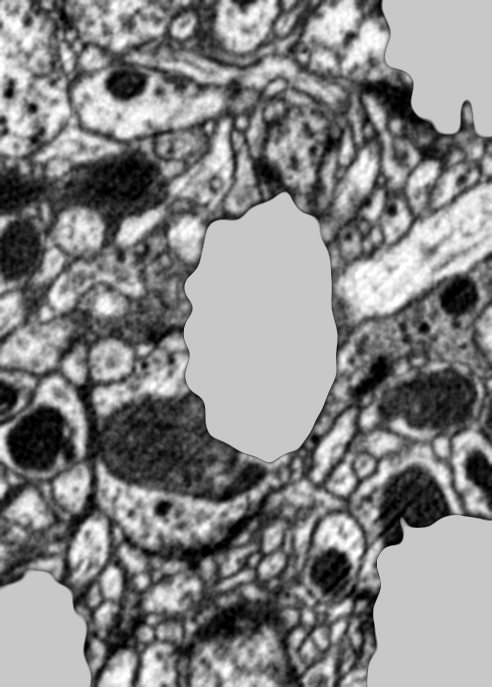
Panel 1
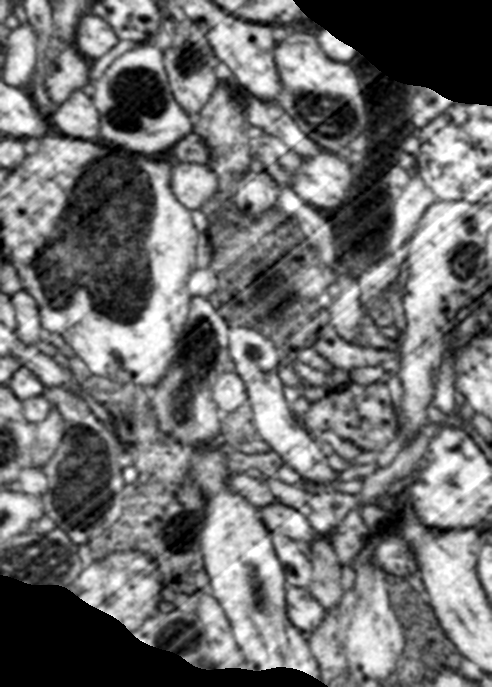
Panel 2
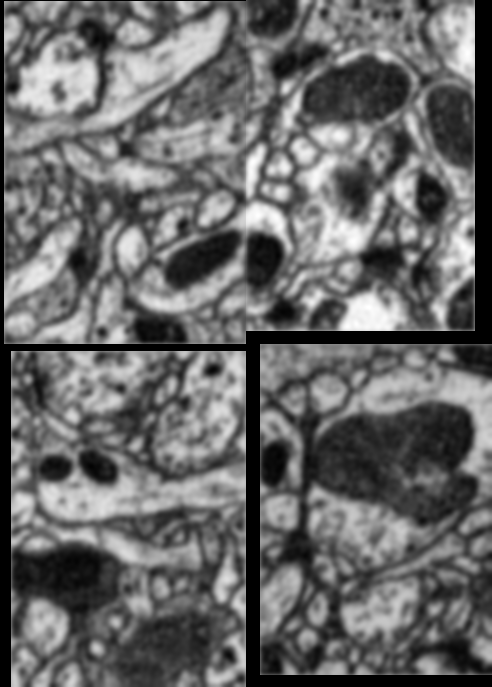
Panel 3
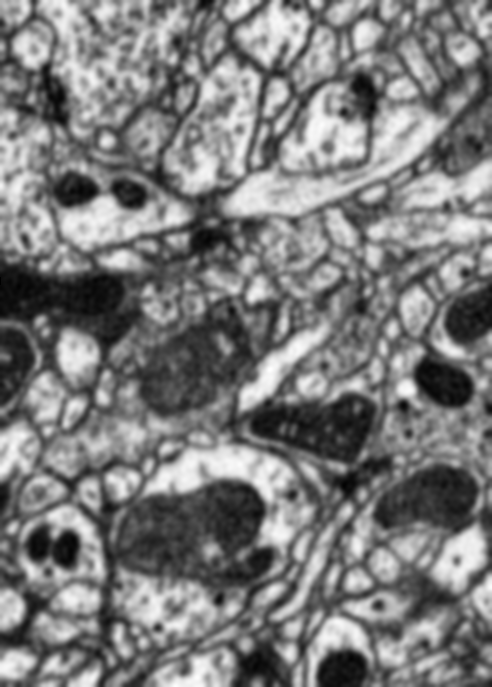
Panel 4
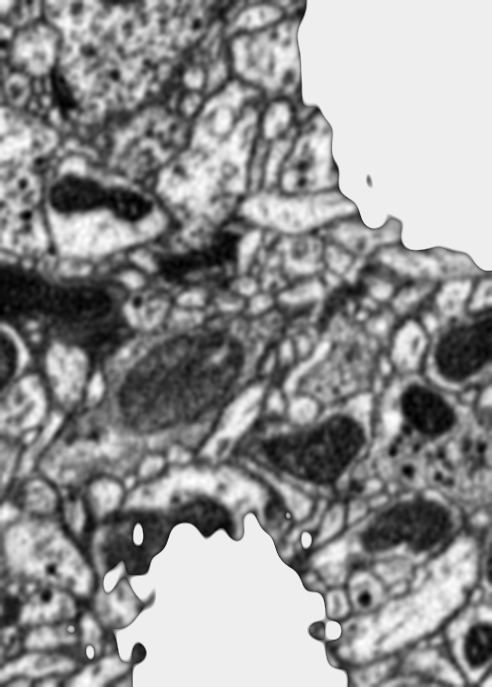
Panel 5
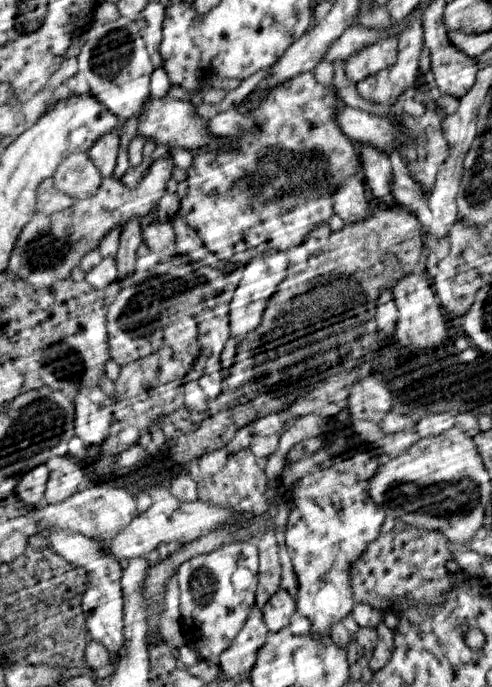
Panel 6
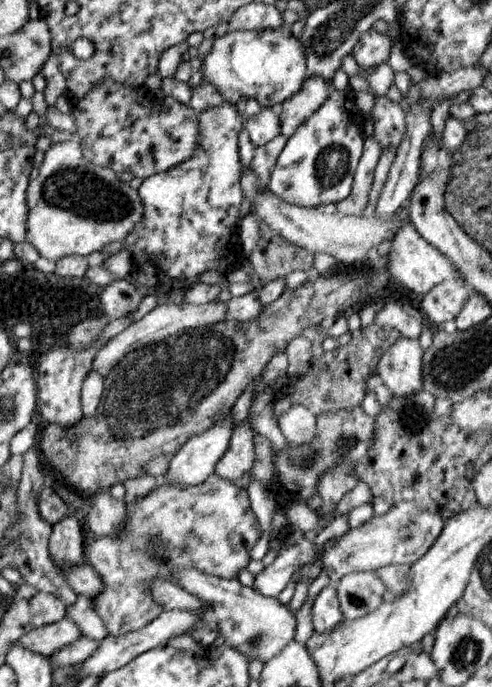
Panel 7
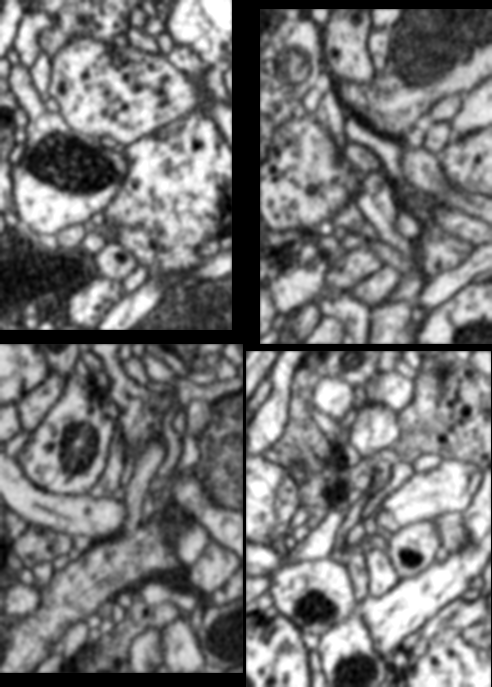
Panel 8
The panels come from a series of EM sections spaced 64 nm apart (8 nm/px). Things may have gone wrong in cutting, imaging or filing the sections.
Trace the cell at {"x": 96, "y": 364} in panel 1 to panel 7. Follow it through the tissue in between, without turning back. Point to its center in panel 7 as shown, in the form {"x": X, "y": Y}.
{"x": 106, "y": 516}

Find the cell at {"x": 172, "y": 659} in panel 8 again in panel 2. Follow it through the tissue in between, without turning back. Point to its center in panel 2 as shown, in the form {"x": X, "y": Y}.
{"x": 277, "y": 518}

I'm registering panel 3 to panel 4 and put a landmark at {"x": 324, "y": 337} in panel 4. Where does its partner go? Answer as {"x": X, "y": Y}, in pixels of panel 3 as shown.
{"x": 37, "y": 280}

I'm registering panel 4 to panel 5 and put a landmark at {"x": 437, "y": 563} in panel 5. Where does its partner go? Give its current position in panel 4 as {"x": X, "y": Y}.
{"x": 460, "y": 534}

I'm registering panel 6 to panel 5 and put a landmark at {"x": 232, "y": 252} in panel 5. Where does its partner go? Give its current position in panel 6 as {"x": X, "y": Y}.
{"x": 288, "y": 476}

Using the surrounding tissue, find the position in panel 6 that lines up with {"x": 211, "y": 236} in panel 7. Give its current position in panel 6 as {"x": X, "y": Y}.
{"x": 305, "y": 487}

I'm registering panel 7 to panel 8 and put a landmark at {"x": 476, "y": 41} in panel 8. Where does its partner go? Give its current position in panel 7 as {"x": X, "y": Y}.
{"x": 186, "y": 407}

